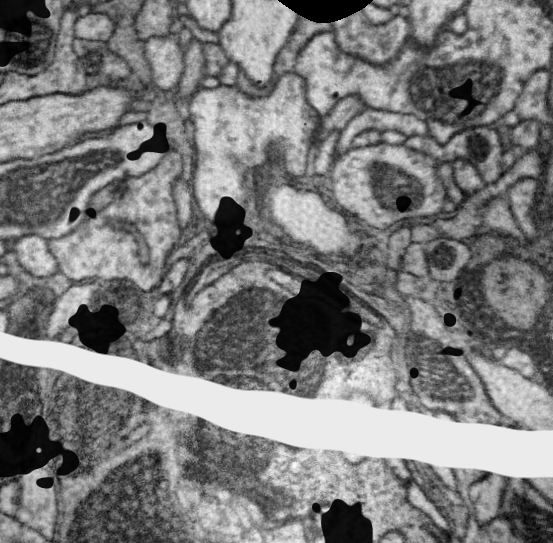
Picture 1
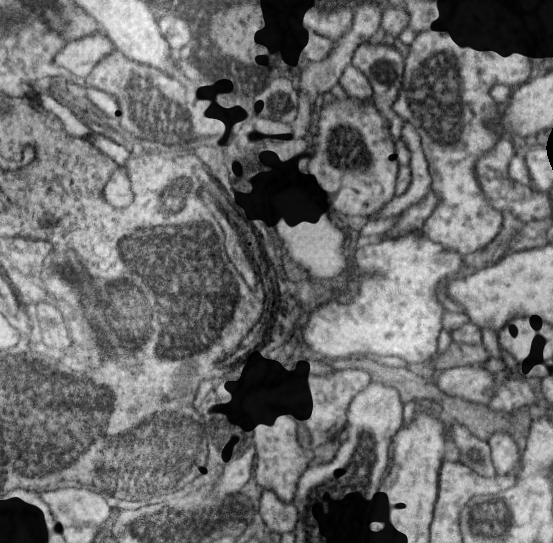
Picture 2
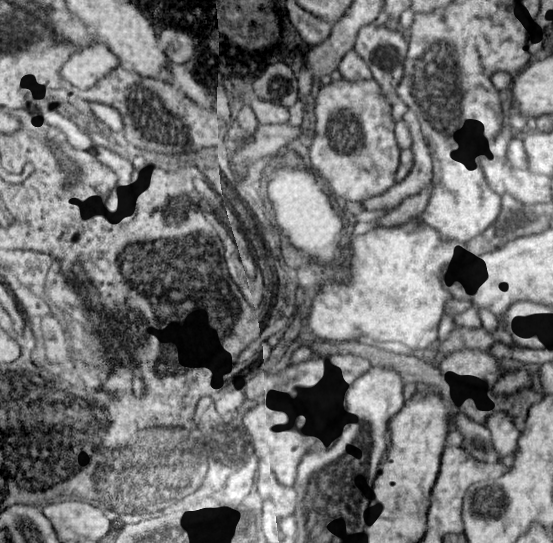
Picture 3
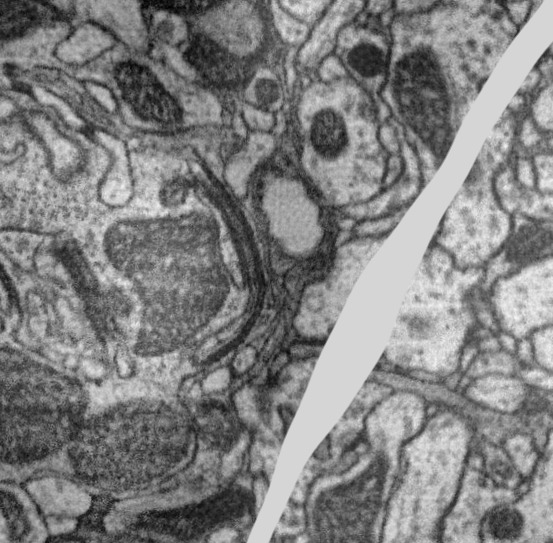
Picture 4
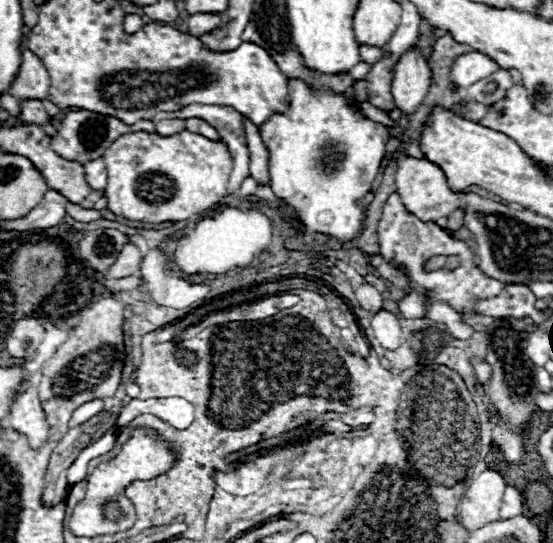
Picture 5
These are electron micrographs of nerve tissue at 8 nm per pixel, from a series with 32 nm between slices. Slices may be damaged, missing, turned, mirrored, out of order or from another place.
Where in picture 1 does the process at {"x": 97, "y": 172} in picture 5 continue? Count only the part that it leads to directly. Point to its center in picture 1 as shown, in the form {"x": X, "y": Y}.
{"x": 466, "y": 177}

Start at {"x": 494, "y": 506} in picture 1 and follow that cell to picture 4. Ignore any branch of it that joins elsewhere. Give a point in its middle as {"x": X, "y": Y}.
{"x": 89, "y": 40}

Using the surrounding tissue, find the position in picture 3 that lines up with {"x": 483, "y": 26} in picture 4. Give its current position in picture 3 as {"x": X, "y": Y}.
{"x": 496, "y": 20}

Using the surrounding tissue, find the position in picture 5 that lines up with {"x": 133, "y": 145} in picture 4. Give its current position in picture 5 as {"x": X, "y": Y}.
{"x": 136, "y": 393}

